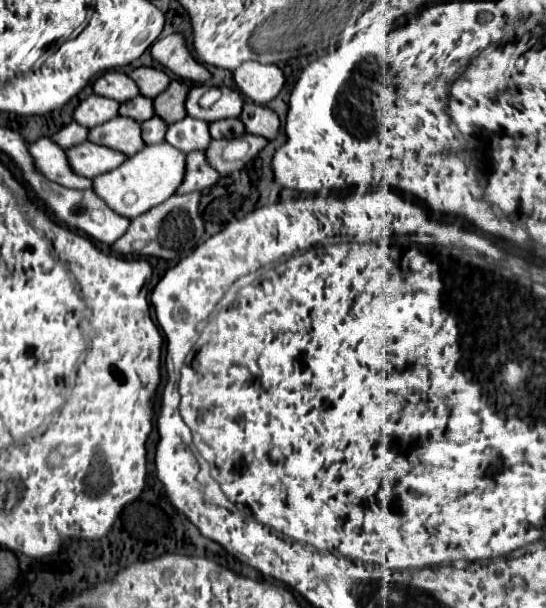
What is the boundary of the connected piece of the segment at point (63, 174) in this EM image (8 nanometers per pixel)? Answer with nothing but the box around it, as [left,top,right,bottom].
[30,137,92,189]

